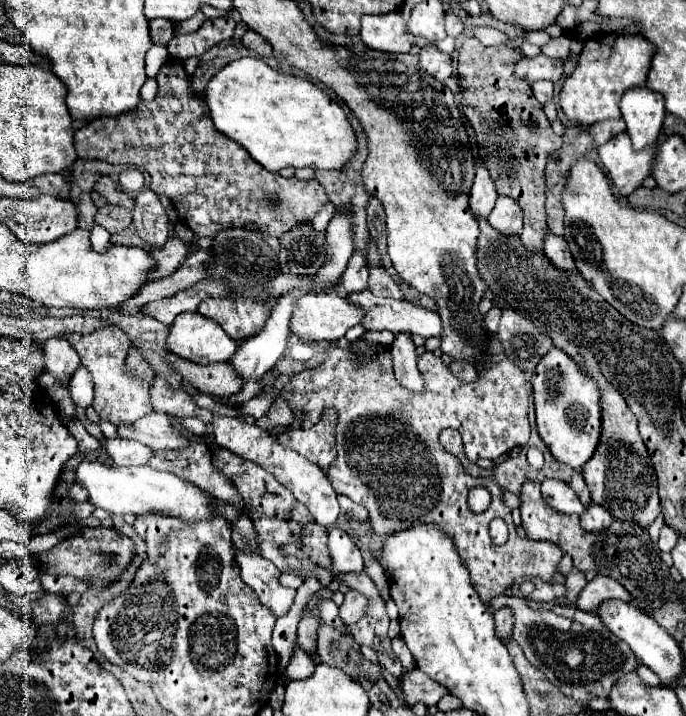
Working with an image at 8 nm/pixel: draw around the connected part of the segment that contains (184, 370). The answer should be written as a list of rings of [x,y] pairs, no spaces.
[[[172,353],[166,355],[166,363],[170,363],[182,375],[182,379],[188,381],[192,387],[196,387],[200,393],[230,397],[238,393],[242,387],[242,381],[234,375],[234,369],[230,369],[228,363],[198,365]]]

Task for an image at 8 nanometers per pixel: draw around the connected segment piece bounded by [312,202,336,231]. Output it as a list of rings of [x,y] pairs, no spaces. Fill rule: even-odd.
[[[329,202],[325,205],[314,218],[312,224],[315,231],[322,231],[324,227],[328,226],[330,219],[333,217],[336,209],[334,205]]]

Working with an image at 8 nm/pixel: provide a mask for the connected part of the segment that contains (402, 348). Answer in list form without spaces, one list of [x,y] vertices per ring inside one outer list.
[[[398,333],[394,343],[390,345],[390,353],[392,353],[392,361],[394,361],[396,381],[414,393],[422,393],[424,381],[416,367],[416,361],[418,361],[416,345],[414,345],[410,333]]]

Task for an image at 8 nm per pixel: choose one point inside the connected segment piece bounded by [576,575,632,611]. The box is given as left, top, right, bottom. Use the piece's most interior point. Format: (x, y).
(601, 588)

